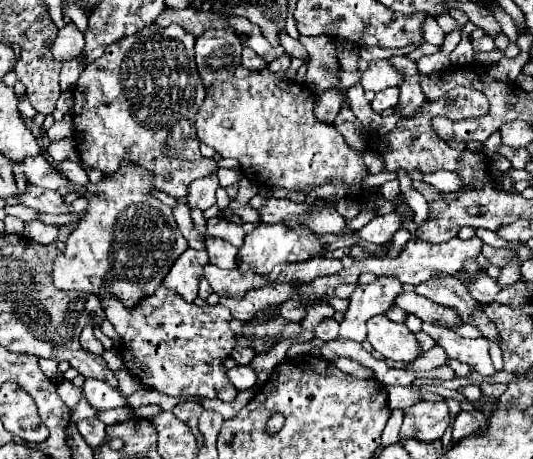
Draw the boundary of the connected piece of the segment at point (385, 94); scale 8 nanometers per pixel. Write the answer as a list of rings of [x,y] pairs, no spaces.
[[[389,87],[379,91],[379,95],[375,95],[375,99],[371,101],[371,109],[375,113],[381,113],[383,109],[395,107],[399,103],[399,87]]]

